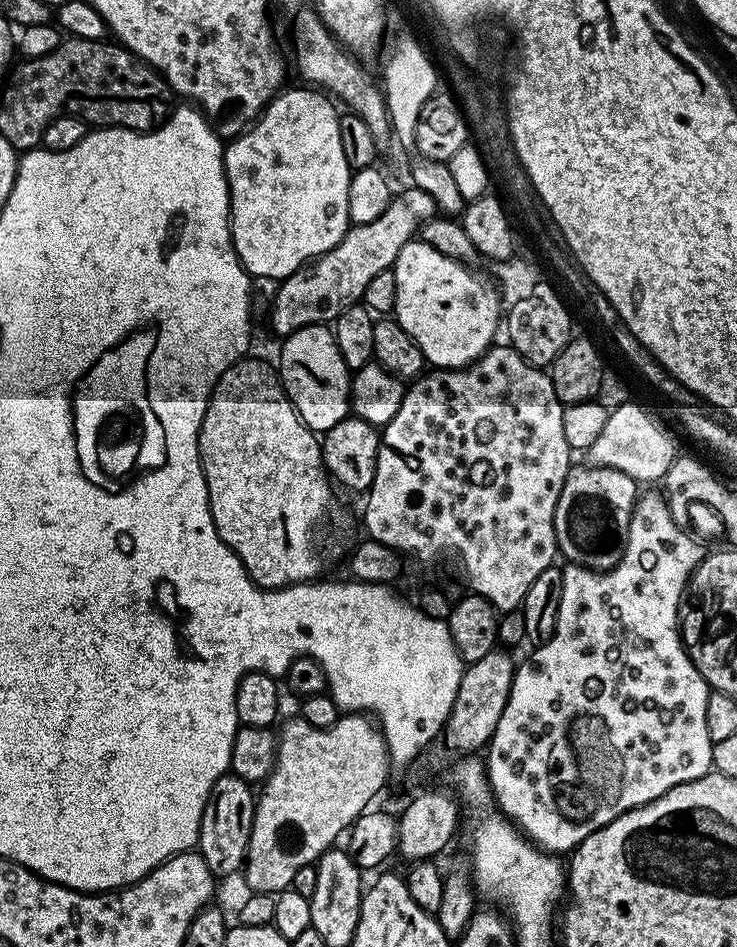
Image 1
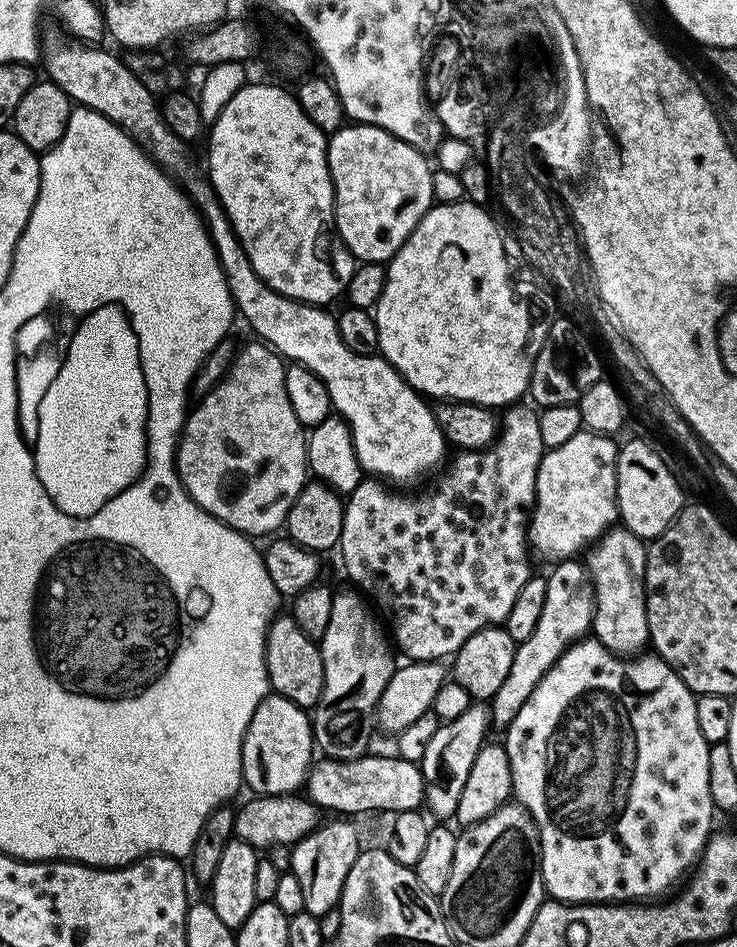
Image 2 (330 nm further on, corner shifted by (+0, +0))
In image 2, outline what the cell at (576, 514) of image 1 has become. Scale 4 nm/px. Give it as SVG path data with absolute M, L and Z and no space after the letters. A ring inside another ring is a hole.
M613 526L587 549L586 567L592 575L596 595L596 613L592 619L591 635L615 656L635 658L649 647L648 619L646 618L645 541L623 526Z

